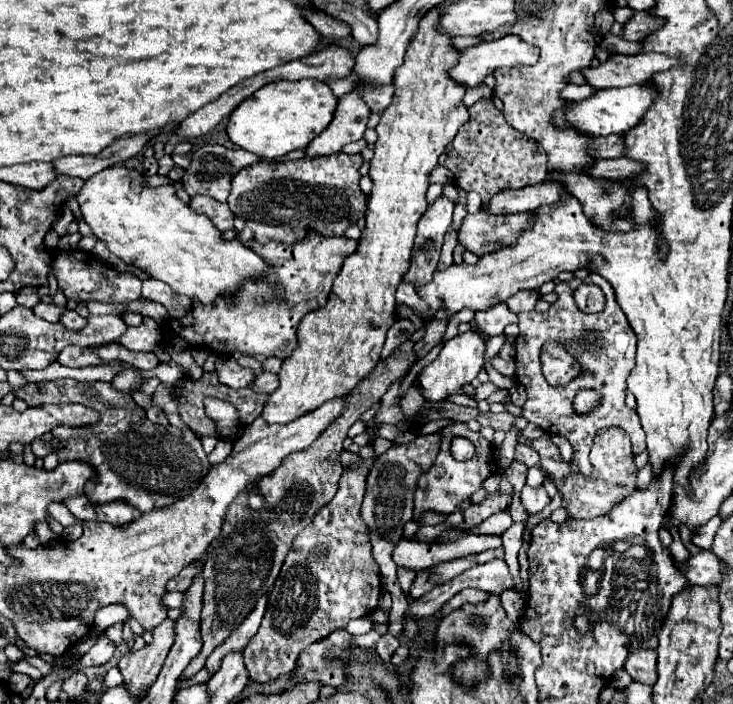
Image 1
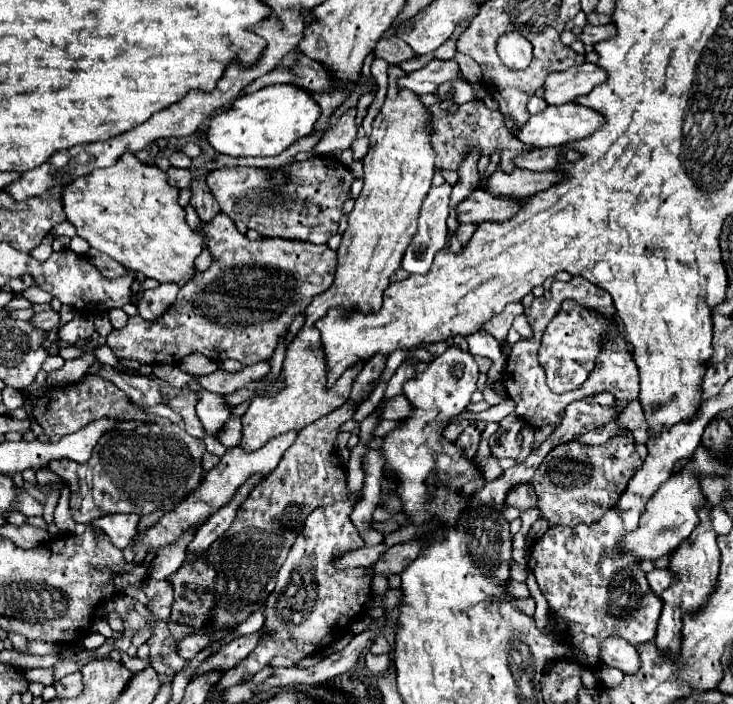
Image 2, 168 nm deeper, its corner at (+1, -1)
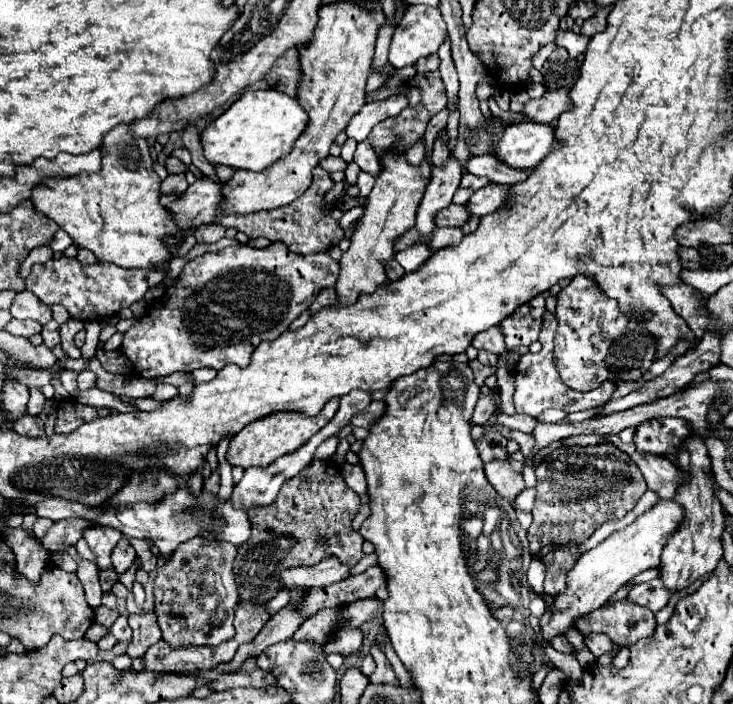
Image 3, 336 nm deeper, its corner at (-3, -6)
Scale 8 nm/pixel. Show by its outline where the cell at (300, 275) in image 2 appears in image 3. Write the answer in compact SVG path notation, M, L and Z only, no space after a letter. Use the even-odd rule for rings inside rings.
M240 243L240 245L234 245L234 247L226 247L226 249L218 251L218 253L204 253L204 255L200 255L200 257L188 261L188 263L184 265L182 273L178 275L176 283L166 289L166 293L164 293L162 299L158 299L156 309L154 309L154 303L152 303L152 305L146 309L144 317L140 317L140 319L124 333L124 341L122 341L120 351L124 351L124 355L128 357L128 361L130 361L132 367L136 369L136 373L138 373L142 379L150 379L150 381L158 381L158 379L162 379L162 377L166 377L166 375L172 375L172 373L178 373L178 371L180 371L180 373L192 373L194 369L202 369L202 367L222 369L222 367L228 365L228 363L234 363L234 365L238 365L238 367L246 367L246 365L250 363L250 355L252 355L252 351L258 347L258 343L262 343L262 341L266 341L266 339L268 339L268 341L278 339L280 333L286 331L286 329L290 327L290 323L292 323L302 311L306 311L306 309L312 305L312 301L318 297L318 293L320 293L322 289L334 287L334 283L336 283L336 279L338 279L338 271L340 271L338 263L336 263L328 253L322 251L322 253L318 253L318 255L298 255L298 253L292 253L284 243L270 243L266 249L254 249L254 247L250 247L250 245L242 245L242 243Z

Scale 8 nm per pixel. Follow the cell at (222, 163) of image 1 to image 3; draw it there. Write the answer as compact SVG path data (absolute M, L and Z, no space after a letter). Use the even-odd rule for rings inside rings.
M208 223L208 225L200 225L196 227L196 243L216 243L224 237L224 227L222 225L216 225L216 223Z

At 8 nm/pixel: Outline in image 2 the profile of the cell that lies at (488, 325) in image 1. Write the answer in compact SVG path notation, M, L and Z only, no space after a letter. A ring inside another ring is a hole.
M478 330L468 336L468 344L470 344L470 352L473 355L484 355L492 361L486 385L491 387L494 381L502 379L503 370L506 369L506 356L502 354L500 342L490 338L490 334L486 334L486 330Z

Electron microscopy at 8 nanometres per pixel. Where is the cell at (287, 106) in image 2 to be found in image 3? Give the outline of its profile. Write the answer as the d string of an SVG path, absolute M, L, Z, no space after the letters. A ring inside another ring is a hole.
M244 91L216 121L208 123L200 133L206 159L212 165L228 165L232 169L264 171L280 157L288 155L294 141L306 129L308 117L300 103L280 91Z

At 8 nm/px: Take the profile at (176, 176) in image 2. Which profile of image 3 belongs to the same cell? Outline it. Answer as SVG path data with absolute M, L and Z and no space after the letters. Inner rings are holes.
M168 175L162 181L160 191L162 191L162 195L180 195L186 191L186 187L188 187L186 175Z

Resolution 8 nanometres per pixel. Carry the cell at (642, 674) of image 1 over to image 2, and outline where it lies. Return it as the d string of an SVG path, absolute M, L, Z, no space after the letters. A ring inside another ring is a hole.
M606 638L602 642L604 664L622 670L624 674L636 674L640 670L638 650L622 638Z

